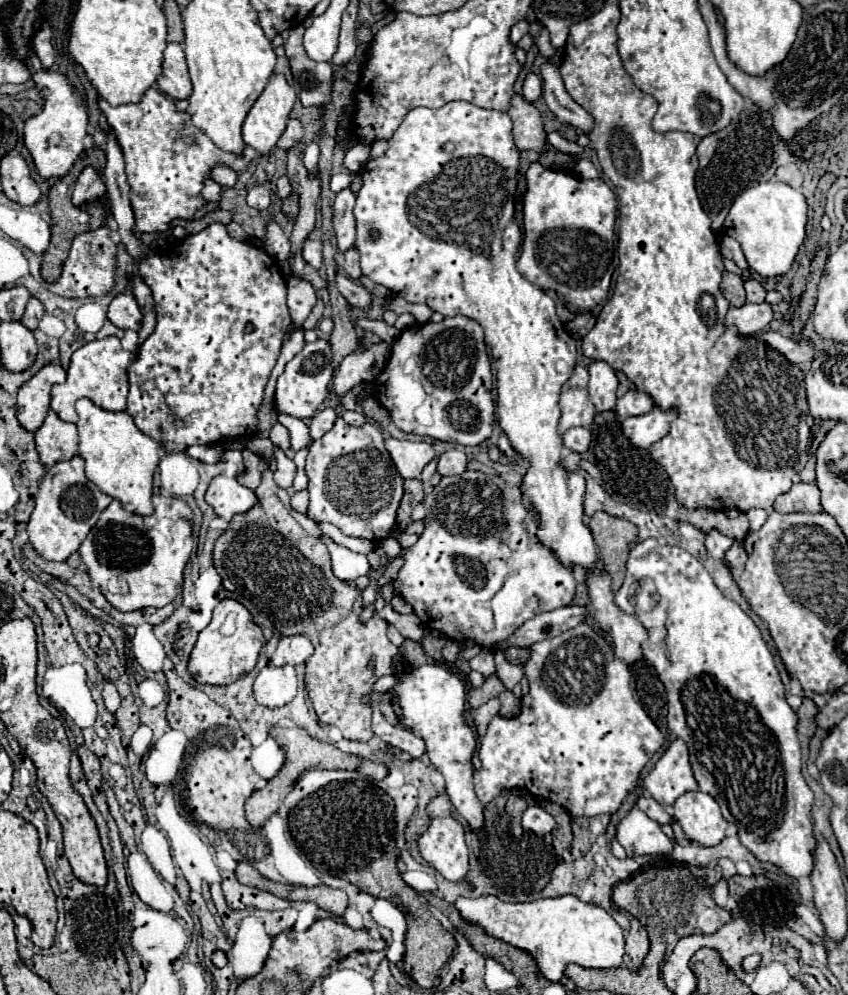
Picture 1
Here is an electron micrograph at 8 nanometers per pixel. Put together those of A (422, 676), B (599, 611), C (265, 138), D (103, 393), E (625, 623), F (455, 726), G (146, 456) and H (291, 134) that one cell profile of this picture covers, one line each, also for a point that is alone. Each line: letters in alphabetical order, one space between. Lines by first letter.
A F
B E
C
D
G
H

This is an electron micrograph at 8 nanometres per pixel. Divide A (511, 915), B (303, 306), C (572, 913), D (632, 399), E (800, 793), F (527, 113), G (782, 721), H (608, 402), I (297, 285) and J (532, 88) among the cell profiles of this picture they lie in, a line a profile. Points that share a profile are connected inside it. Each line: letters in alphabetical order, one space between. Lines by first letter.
A C
B I
D
E G
F
H
J

